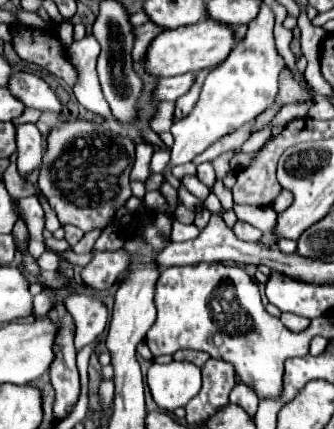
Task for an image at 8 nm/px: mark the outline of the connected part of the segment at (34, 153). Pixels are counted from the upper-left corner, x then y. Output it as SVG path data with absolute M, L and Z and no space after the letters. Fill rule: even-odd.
M24 123L16 127L18 143L18 171L22 177L28 177L32 169L42 163L42 135L36 125Z

